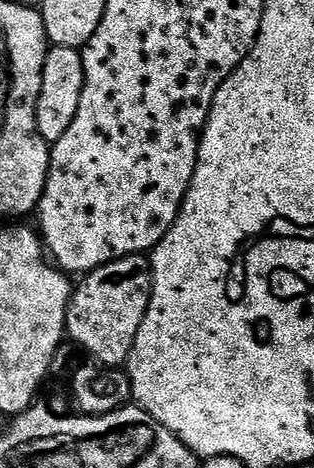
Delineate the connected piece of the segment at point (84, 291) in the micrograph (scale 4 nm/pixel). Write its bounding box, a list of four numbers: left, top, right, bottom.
[65,254,153,368]

